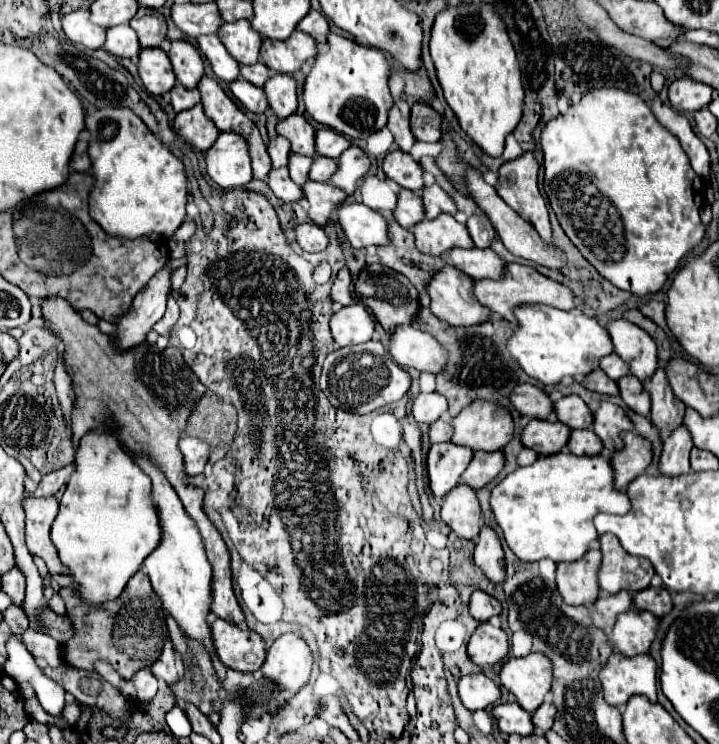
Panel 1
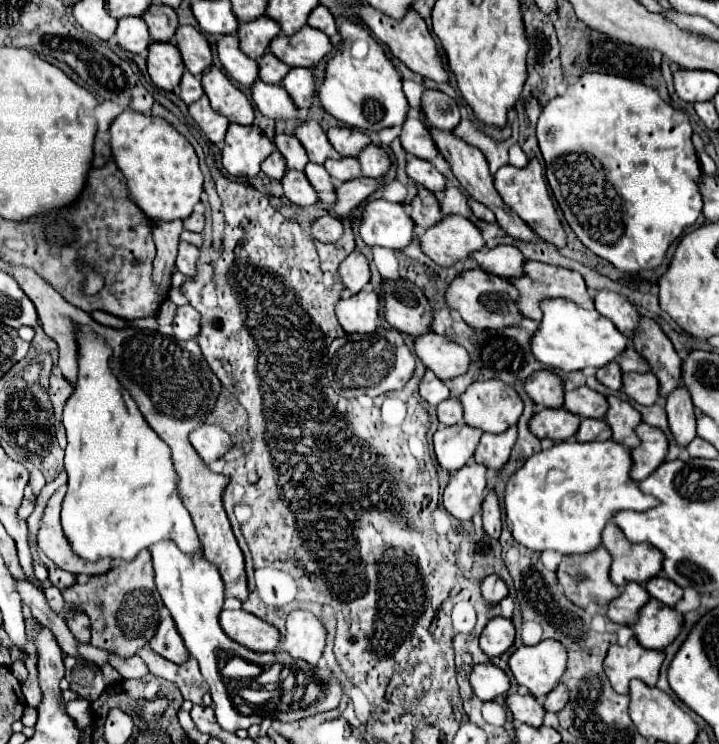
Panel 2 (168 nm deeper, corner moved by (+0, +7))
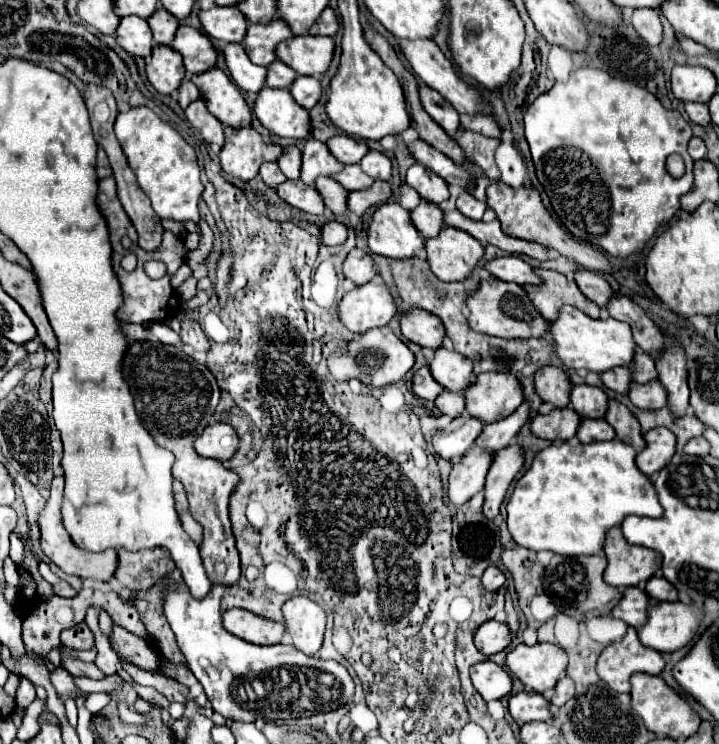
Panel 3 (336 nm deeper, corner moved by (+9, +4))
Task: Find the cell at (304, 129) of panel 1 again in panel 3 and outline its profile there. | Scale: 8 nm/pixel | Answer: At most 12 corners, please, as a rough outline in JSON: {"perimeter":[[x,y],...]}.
{"perimeter":[[310,137],[302,145],[304,183],[342,171],[326,143]]}

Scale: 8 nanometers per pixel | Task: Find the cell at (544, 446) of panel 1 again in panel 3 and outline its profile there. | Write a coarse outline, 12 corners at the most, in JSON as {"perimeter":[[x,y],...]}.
{"perimeter":[[552,409],[530,421],[530,431],[548,441],[576,435],[580,415]]}

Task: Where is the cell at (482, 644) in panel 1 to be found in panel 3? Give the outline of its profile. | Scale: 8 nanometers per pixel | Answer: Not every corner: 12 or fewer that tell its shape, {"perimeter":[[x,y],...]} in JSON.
{"perimeter":[[482,623],[474,637],[486,657],[504,651],[512,641],[508,625]]}

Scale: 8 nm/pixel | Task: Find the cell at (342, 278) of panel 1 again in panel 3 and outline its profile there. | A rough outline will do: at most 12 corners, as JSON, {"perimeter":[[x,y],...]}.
{"perimeter":[[352,249],[344,259],[342,273],[356,285],[376,275],[366,251]]}

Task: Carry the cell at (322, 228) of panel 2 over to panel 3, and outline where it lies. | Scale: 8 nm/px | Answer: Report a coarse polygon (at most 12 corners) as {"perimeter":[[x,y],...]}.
{"perimeter":[[338,221],[322,225],[322,245],[342,245],[346,225]]}

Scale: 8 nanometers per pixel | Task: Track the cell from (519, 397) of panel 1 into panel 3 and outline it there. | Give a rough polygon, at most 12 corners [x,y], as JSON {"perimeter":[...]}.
{"perimeter":[[542,367],[534,387],[544,403],[568,407],[570,379],[562,369]]}

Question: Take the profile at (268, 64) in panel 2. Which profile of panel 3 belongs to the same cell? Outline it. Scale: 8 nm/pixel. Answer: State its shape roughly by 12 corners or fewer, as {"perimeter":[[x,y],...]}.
{"perimeter":[[278,59],[268,65],[268,87],[288,87],[296,71]]}

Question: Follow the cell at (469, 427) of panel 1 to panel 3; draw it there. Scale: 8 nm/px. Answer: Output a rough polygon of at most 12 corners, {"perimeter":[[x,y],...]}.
{"perimeter":[[480,373],[464,391],[468,415],[484,425],[524,401],[516,379]]}

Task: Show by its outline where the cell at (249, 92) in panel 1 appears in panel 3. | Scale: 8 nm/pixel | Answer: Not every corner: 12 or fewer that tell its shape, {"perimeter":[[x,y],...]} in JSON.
{"perimeter":[[264,87],[254,113],[270,133],[306,139],[308,111],[288,89]]}

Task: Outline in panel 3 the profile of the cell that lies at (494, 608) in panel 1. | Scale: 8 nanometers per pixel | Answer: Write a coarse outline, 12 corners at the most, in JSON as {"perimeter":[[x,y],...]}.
{"perimeter":[[488,567],[482,575],[486,591],[494,593],[502,587],[504,573]]}

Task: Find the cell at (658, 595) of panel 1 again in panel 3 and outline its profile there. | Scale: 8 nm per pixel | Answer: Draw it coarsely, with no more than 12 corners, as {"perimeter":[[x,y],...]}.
{"perimeter":[[654,575],[644,591],[654,601],[676,601],[678,591],[664,577]]}

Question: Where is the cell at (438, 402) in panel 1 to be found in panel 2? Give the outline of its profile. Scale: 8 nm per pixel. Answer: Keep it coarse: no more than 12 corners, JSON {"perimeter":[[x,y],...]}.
{"perimeter":[[427,370],[419,394],[431,406],[449,398],[449,388]]}

